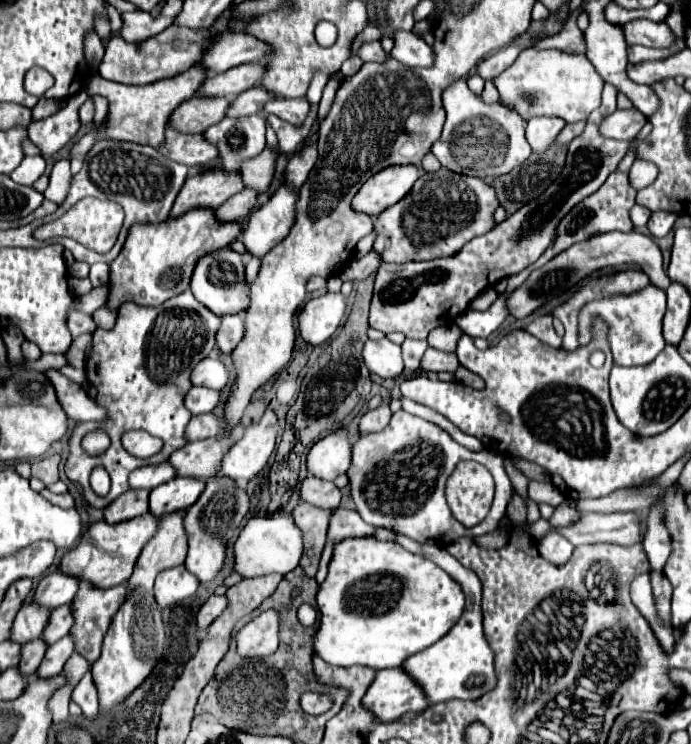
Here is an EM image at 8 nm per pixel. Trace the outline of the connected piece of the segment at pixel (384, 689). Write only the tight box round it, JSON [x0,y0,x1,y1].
[363,667,427,721]

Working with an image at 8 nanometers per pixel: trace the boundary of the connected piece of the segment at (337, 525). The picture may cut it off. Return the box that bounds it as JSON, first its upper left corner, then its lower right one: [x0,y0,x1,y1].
[315,507,377,583]

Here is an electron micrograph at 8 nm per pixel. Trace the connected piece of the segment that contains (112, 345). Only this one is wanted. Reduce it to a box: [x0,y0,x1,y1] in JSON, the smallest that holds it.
[65,291,221,507]

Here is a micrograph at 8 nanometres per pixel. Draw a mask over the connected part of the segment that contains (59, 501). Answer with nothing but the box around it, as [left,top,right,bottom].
[41,489,73,509]

